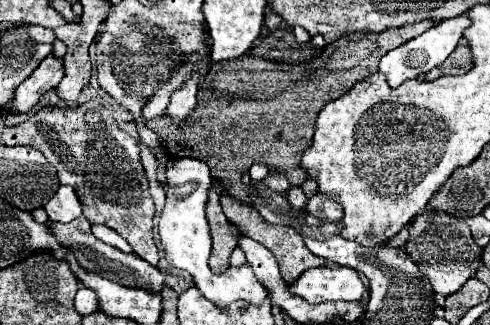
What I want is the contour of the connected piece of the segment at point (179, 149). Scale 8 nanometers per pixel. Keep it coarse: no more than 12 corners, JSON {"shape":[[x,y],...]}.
{"shape":[[436,25],[348,33],[306,63],[210,65],[188,125],[146,125],[242,205],[254,163],[306,181],[328,101]]}

